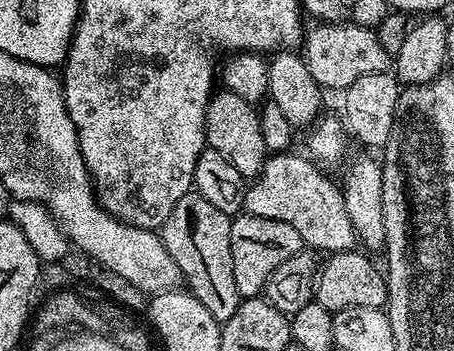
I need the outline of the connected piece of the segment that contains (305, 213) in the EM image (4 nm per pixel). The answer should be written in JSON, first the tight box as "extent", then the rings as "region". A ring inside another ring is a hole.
{"extent":[243,152,358,254],"region":[[[272,152],[264,162],[262,172],[257,178],[251,179],[250,185],[244,192],[243,213],[262,216],[266,220],[282,220],[290,224],[302,236],[305,247],[313,251],[337,254],[343,250],[351,250],[357,245],[358,239],[350,224],[350,216],[346,216],[346,204],[341,187],[331,182],[329,175],[316,163],[309,161],[303,154],[293,152]]]}

